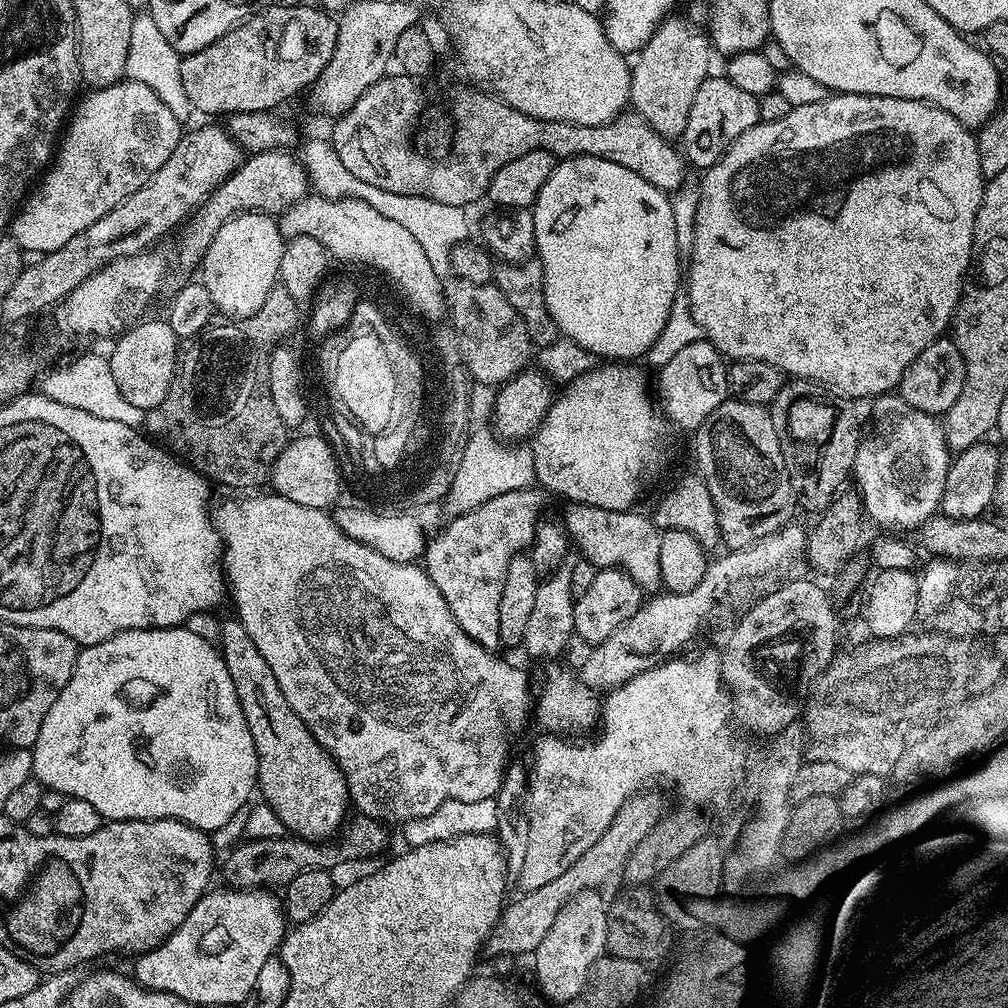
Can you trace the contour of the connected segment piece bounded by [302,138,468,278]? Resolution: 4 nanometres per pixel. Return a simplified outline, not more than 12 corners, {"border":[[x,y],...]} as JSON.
{"border":[[331,139],[302,151],[311,187],[361,200],[406,226],[440,277],[468,232],[464,208],[370,186],[342,166]]}

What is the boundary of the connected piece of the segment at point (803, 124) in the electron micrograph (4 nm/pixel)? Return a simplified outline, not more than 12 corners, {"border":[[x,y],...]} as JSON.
{"border":[[829,94],[703,169],[686,295],[849,397],[945,335],[986,179]]}

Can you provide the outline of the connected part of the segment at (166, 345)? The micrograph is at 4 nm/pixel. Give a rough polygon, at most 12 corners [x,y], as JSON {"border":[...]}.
{"border":[[141,319],[107,353],[118,390],[145,410],[176,376],[167,319]]}

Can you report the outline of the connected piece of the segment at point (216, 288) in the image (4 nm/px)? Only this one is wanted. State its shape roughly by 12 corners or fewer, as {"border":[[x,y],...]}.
{"border":[[243,212],[198,272],[228,318],[262,310],[286,237],[275,215]]}

